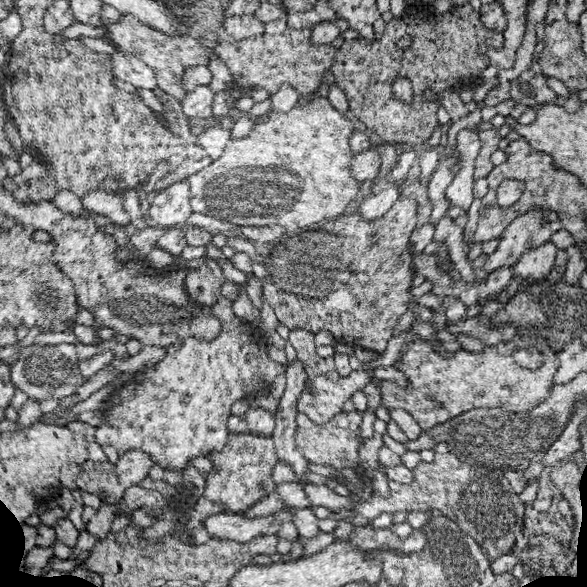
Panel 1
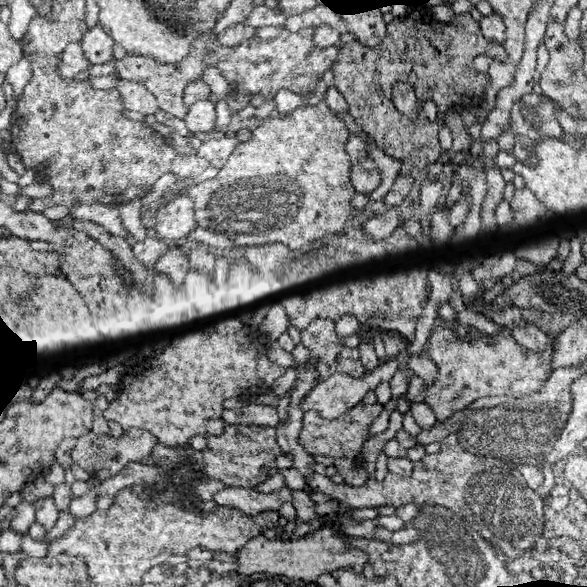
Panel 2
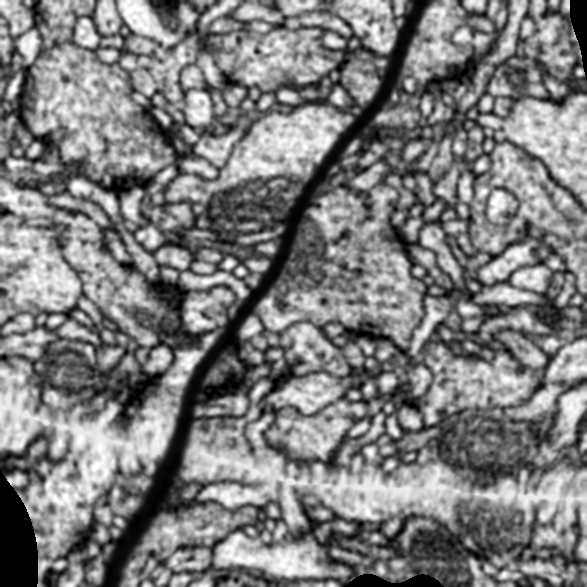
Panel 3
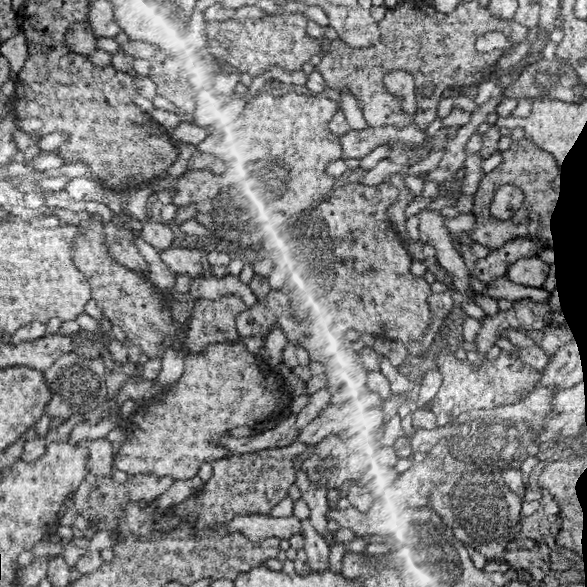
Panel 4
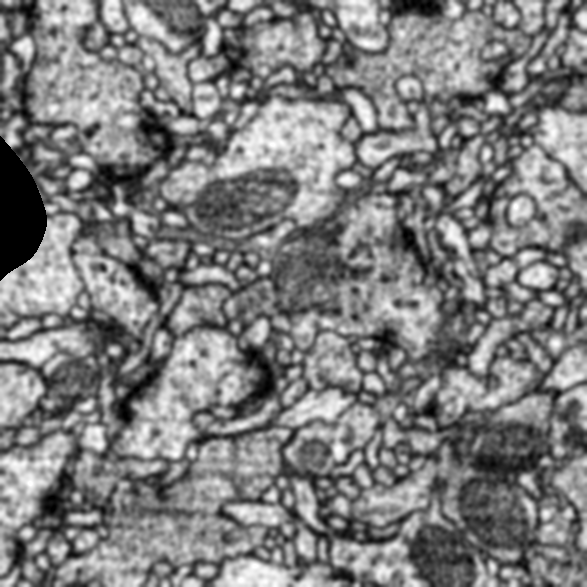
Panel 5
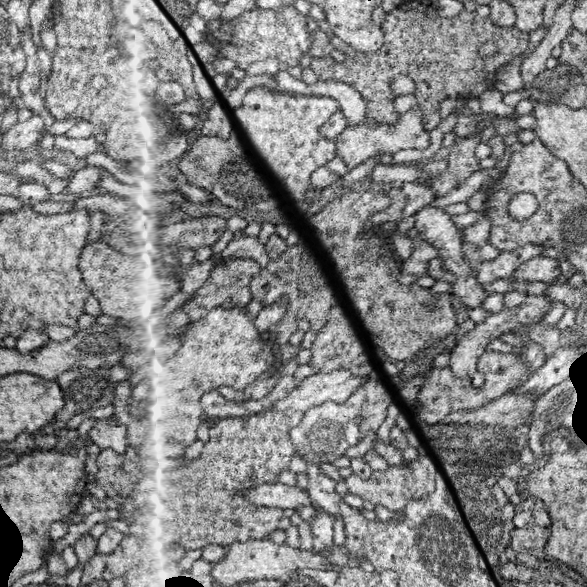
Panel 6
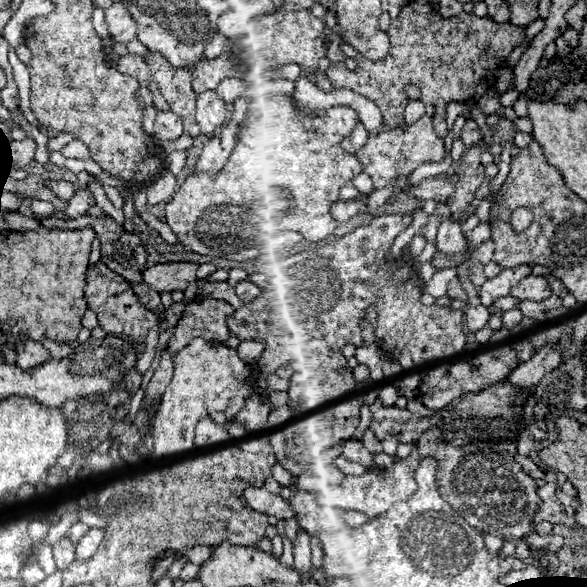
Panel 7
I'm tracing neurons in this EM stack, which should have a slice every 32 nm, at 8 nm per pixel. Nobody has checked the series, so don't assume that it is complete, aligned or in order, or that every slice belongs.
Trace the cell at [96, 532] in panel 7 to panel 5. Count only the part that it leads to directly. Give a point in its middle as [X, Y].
[88, 539]

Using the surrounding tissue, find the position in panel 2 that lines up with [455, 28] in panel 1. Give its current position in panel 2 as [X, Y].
[456, 38]

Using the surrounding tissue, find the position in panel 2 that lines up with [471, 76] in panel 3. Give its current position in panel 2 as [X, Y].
[489, 108]

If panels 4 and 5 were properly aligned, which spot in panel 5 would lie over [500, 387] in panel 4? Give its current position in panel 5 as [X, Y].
[504, 387]

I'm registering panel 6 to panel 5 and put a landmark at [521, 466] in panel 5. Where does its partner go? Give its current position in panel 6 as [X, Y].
[500, 468]

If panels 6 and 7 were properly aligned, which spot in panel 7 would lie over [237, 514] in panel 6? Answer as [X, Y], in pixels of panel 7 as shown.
[226, 515]

